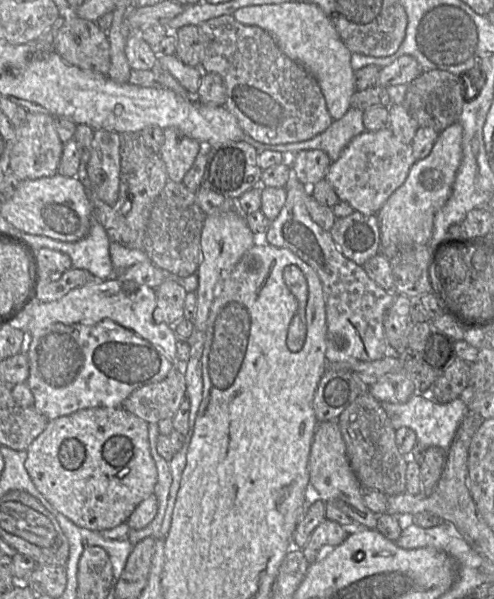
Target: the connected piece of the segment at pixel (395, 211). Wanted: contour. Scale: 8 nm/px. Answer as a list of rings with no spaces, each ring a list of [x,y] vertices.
[[[459,122],[441,131],[431,152],[425,158],[415,161],[405,182],[394,191],[377,213],[381,235],[379,254],[382,254],[388,260],[395,256],[400,249],[412,245],[426,244],[431,240],[435,214],[450,197],[458,169],[461,165],[463,157],[462,138],[463,127]]]

